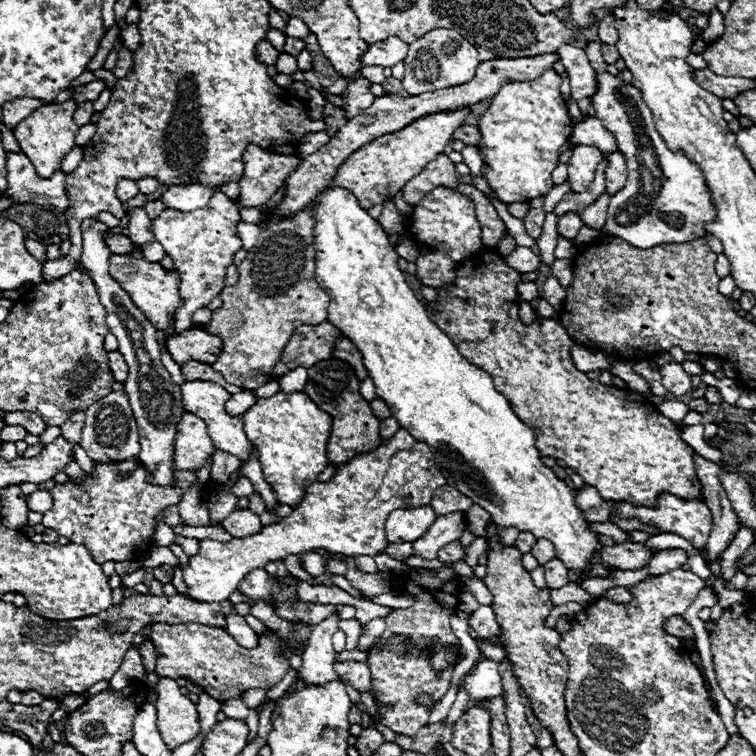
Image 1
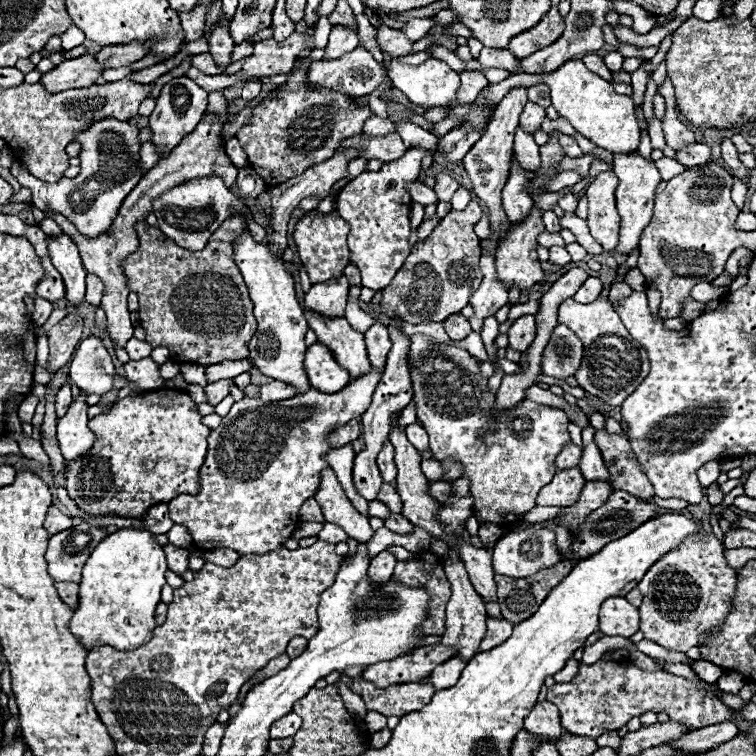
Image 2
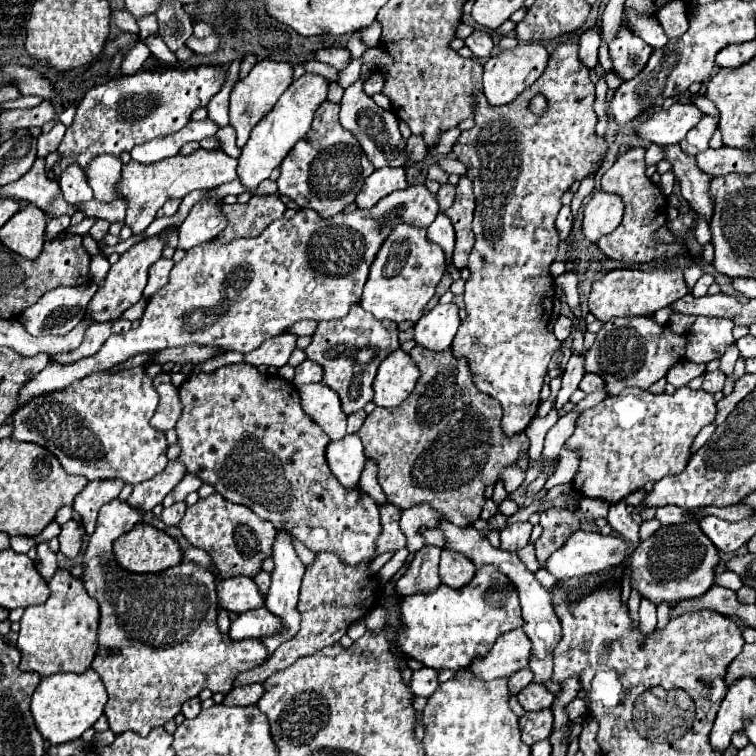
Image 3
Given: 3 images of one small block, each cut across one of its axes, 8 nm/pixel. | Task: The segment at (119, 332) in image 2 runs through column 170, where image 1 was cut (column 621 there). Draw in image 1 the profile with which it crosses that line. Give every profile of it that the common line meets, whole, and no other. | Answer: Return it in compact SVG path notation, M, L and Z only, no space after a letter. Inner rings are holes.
M620 150L610 154L610 162L606 168L606 192L612 196L626 184L626 158Z

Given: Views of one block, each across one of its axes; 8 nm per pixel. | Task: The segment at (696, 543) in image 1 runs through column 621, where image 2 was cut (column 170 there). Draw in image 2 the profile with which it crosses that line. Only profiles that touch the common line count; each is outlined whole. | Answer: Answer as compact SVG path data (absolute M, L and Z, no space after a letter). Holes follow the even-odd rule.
M370 368L368 374L348 382L338 394L326 396L320 390L310 388L308 392L282 402L266 404L258 398L236 402L222 424L208 436L208 456L200 472L200 492L196 496L178 496L168 502L174 524L184 526L190 532L194 546L204 550L230 548L238 554L268 554L282 548L296 528L300 506L304 500L314 498L320 488L322 470L328 468L324 454L332 450L328 444L330 434L366 412L380 378L382 374L376 368Z

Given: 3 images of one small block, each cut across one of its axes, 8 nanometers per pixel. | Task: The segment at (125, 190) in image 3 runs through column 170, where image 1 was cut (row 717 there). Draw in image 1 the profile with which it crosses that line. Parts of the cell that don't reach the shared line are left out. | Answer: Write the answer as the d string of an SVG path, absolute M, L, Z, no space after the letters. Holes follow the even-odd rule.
M160 677L156 692L158 692L158 702L156 702L156 706L158 706L158 730L160 730L166 746L170 746L170 750L174 750L176 746L180 746L184 742L194 740L200 734L200 722L198 722L198 712L196 712L194 702L190 702L180 692L180 686L170 678Z

